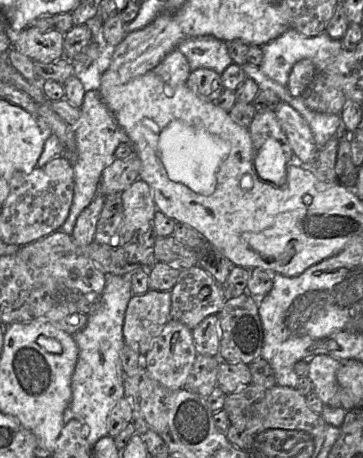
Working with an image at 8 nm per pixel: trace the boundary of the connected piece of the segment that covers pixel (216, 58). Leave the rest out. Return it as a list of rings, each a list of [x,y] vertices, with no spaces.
[[[214,36],[187,38],[176,49],[185,55],[191,71],[209,68],[221,75],[232,63],[226,42]]]

